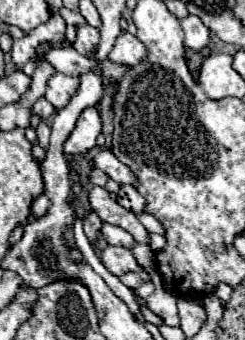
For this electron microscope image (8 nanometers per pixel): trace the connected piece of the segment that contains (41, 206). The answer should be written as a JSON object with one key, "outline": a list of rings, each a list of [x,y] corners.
{"outline":[[[42,193],[42,195],[36,197],[34,203],[32,203],[32,215],[34,215],[34,217],[42,217],[42,215],[48,211],[48,207],[50,207],[50,201],[48,201],[48,197]]]}

